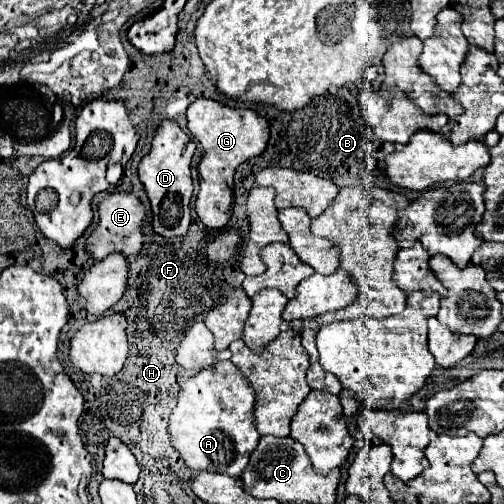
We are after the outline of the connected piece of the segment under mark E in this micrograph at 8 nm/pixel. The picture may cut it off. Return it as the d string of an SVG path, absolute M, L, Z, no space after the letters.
M116 191L116 193L110 193L106 199L100 201L98 215L100 215L98 227L92 231L92 235L86 241L86 251L96 261L108 257L112 251L118 251L118 253L122 253L126 257L140 253L142 243L144 243L142 223L146 219L146 213L144 213L142 201L132 191Z

